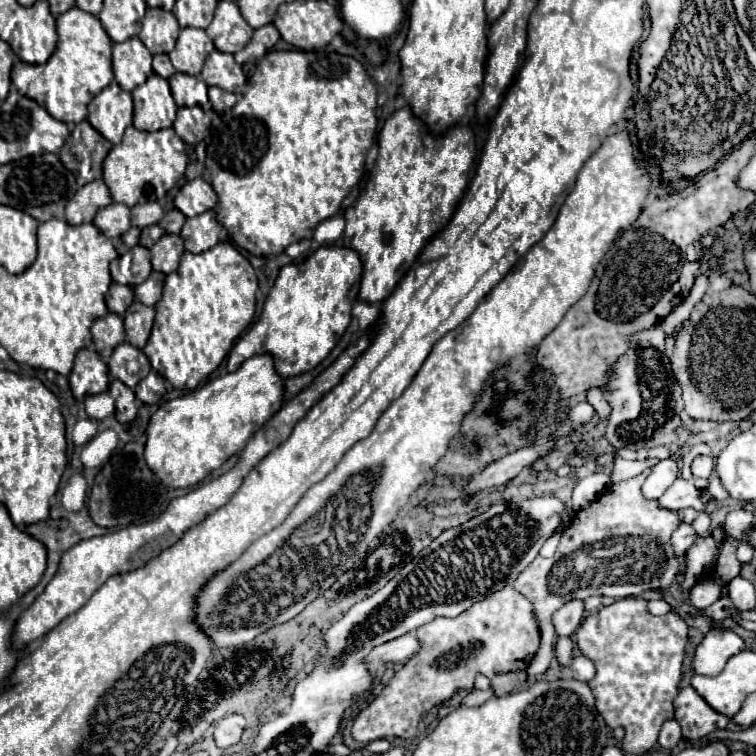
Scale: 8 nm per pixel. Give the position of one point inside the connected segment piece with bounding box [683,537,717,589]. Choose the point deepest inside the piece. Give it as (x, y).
(700, 554)

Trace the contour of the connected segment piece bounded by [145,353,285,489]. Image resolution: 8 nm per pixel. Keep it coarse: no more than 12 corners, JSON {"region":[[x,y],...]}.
{"region":[[269,353],[163,403],[145,461],[193,487],[283,407]]}

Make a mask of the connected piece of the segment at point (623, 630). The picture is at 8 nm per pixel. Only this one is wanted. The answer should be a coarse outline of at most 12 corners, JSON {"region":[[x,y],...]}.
{"region":[[643,597],[589,615],[577,645],[621,749],[675,719],[687,623]]}

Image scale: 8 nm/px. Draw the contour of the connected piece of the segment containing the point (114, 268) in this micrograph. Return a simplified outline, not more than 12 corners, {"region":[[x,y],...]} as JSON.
{"region":[[137,245],[110,264],[112,280],[136,286],[151,273]]}

